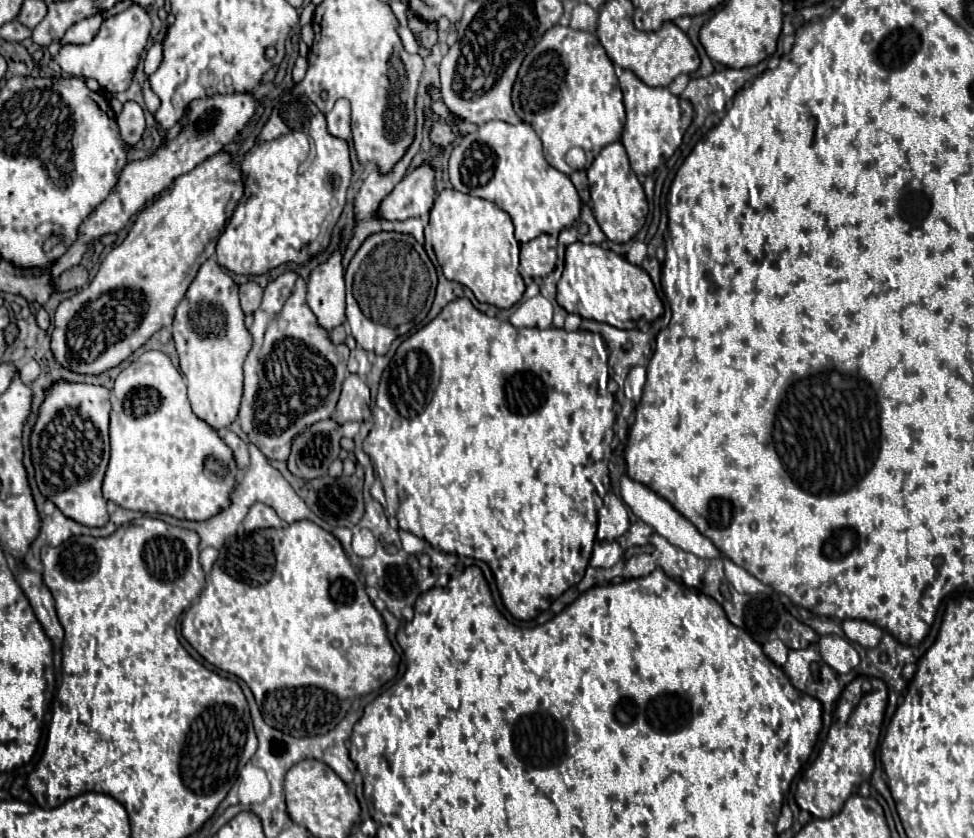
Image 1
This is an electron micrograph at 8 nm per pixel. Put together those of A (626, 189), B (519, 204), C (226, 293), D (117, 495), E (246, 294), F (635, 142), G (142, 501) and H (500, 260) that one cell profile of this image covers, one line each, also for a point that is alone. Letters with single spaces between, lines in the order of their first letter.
A
B
C
D G
E
F
H

